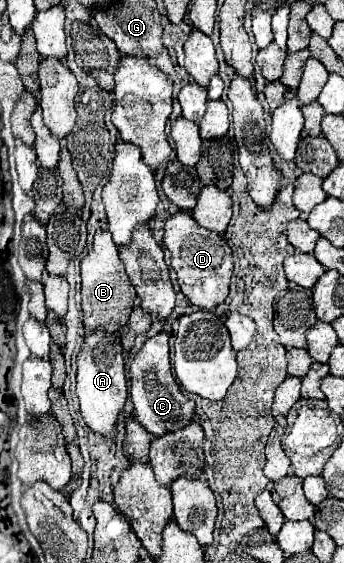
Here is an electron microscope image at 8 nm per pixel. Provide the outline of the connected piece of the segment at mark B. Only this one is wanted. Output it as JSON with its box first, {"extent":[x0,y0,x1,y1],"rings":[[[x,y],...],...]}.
{"extent":[81,230,135,332],"rings":[[[97,230],[91,252],[81,260],[81,296],[85,332],[95,332],[97,328],[103,332],[117,332],[127,324],[135,306],[135,288],[127,278],[127,272],[119,260],[119,250],[107,230]]]}

